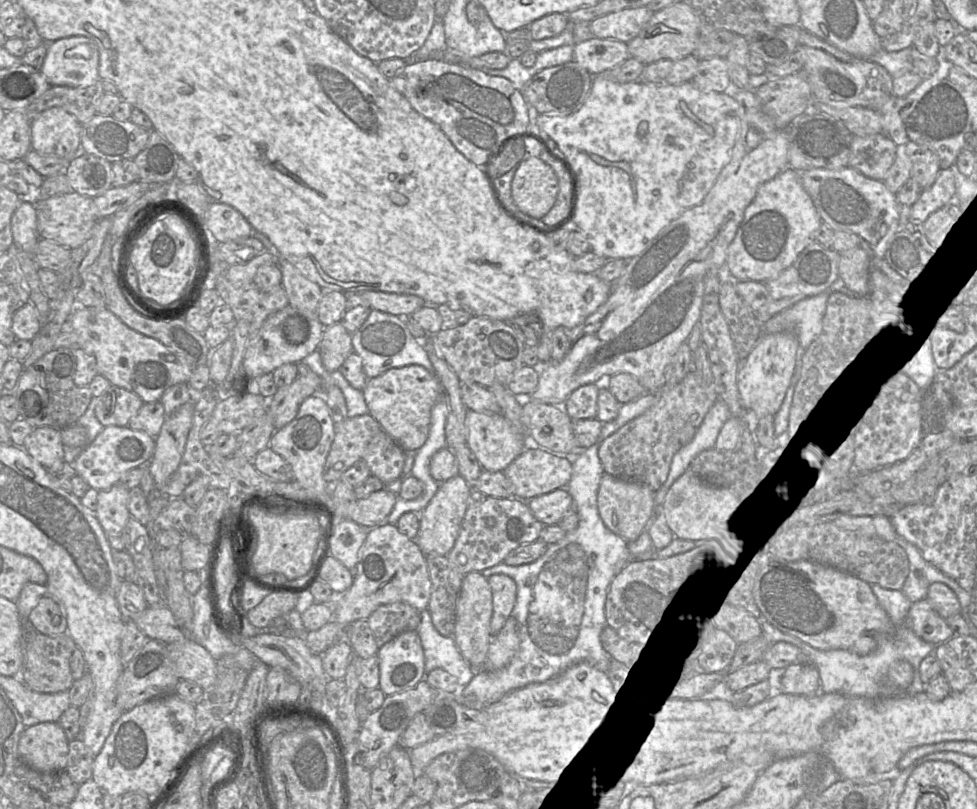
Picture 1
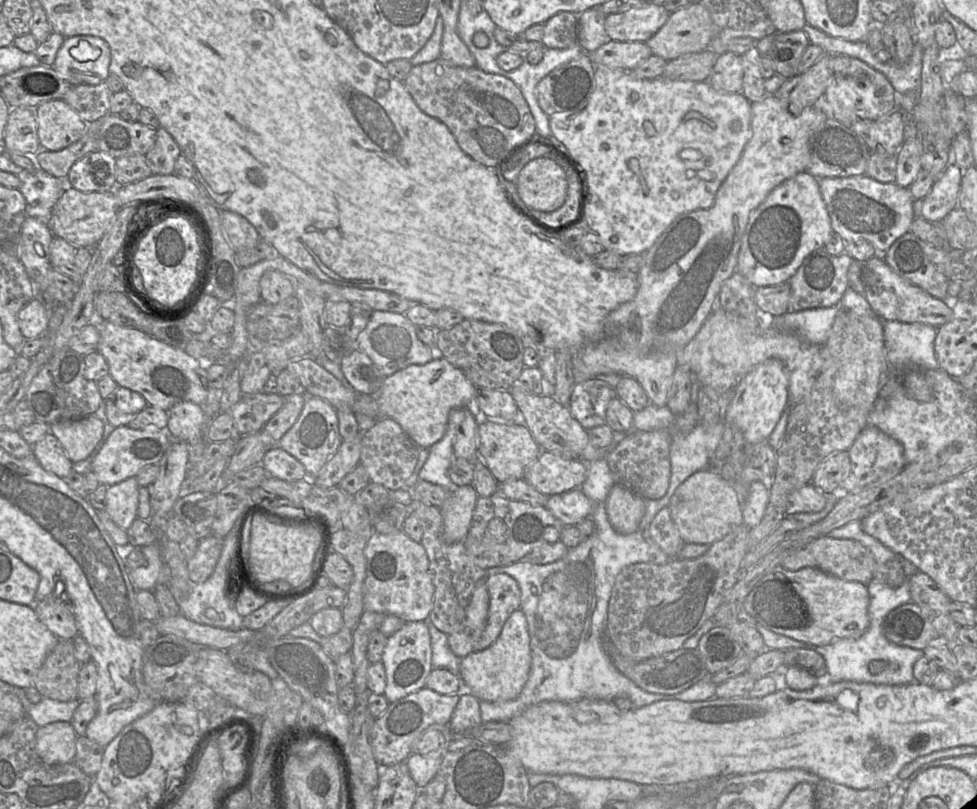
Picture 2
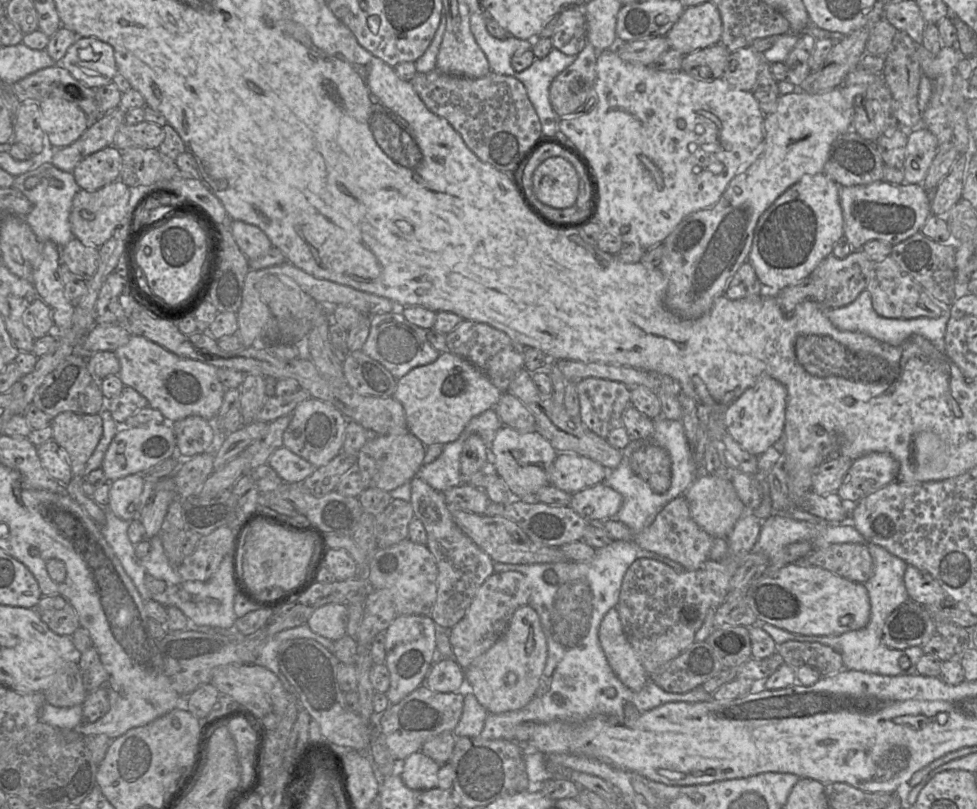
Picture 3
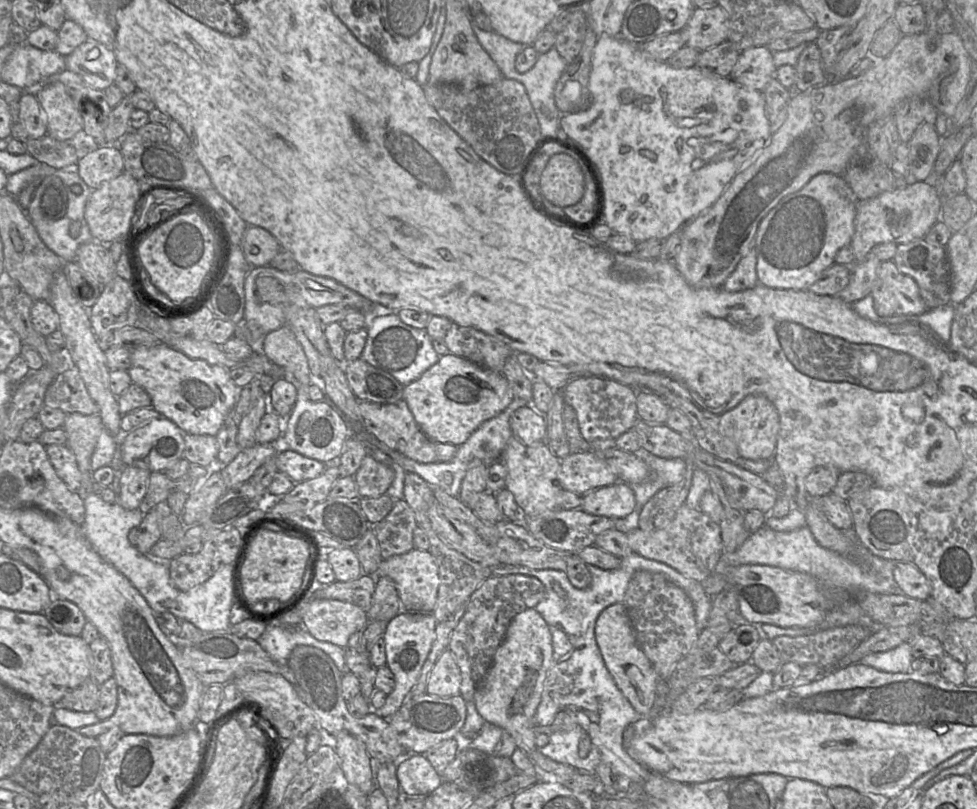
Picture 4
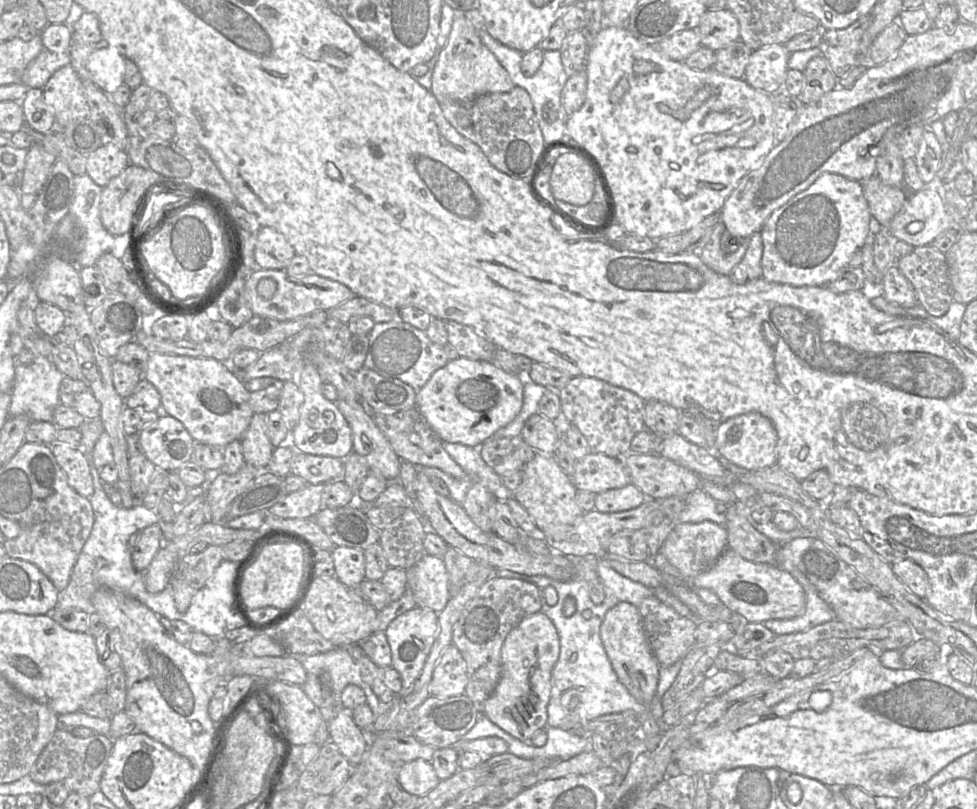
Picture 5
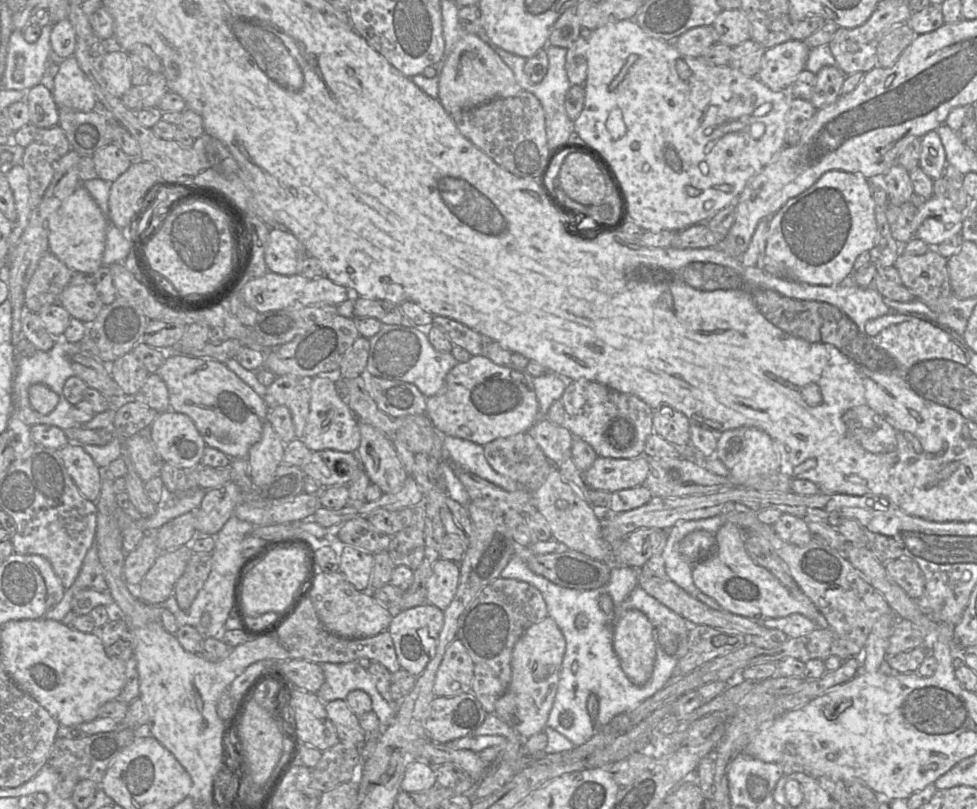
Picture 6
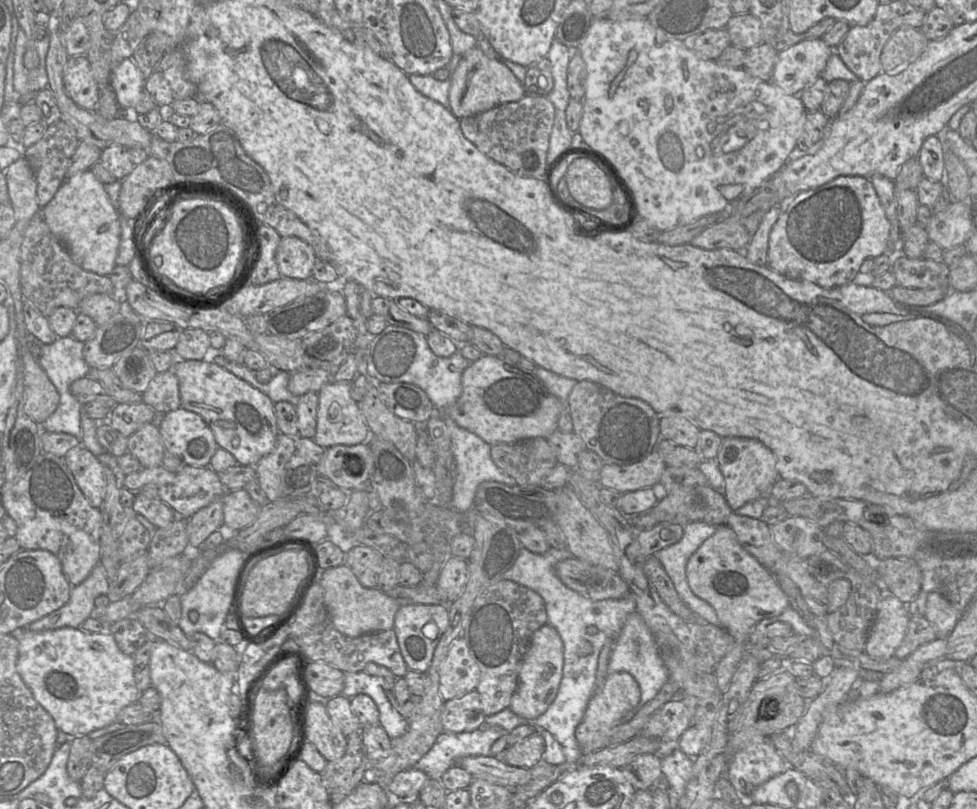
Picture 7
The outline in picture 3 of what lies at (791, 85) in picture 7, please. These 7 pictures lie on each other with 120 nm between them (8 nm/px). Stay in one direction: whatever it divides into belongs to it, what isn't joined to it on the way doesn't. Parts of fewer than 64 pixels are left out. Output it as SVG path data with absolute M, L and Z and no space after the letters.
M751 47L740 48L730 53L722 78L733 88L752 91L763 61L763 53Z

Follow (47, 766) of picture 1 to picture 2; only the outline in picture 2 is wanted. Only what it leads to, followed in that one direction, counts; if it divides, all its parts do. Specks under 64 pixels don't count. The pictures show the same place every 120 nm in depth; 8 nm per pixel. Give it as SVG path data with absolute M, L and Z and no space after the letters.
M54 722L41 726L36 733L35 749L49 765L72 762L78 736L70 722Z

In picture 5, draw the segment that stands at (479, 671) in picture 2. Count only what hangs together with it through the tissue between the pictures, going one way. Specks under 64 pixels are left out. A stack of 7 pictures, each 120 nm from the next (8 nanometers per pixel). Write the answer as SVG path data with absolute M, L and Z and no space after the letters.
M541 611L525 617L507 635L501 650L502 675L484 704L488 719L520 741L530 743L533 735L547 726L547 707L551 694L551 675L560 653L560 640L552 621Z

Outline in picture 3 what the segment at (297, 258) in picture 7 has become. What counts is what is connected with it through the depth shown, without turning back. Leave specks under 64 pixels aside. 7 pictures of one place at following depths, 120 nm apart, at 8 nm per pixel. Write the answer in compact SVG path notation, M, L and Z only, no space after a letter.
M232 220L230 229L238 247L248 259L256 259L272 247L267 235L255 225Z

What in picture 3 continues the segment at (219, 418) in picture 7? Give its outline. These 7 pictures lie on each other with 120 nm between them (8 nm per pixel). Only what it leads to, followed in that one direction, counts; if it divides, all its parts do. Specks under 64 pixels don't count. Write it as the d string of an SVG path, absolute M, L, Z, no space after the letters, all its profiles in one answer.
M131 335L128 342L118 347L114 353L120 363L120 370L117 375L122 383L144 396L148 400L149 406L159 410L167 422L174 423L188 416L200 416L207 421L214 421L226 390L218 380L215 366L180 357L139 335Z

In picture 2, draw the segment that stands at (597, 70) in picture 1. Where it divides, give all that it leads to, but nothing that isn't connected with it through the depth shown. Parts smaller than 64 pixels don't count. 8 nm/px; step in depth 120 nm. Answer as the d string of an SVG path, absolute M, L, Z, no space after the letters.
M609 41L592 53L588 53L594 65L612 69L632 71L638 64L652 55L645 42Z

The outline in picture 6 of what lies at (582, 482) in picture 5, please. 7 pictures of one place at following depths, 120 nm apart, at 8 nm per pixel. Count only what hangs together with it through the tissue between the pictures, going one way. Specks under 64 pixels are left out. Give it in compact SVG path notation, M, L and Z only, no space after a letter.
M645 455L637 458L598 457L588 470L584 472L587 485L593 490L603 490L613 493L630 489L644 483L649 471L649 459Z

